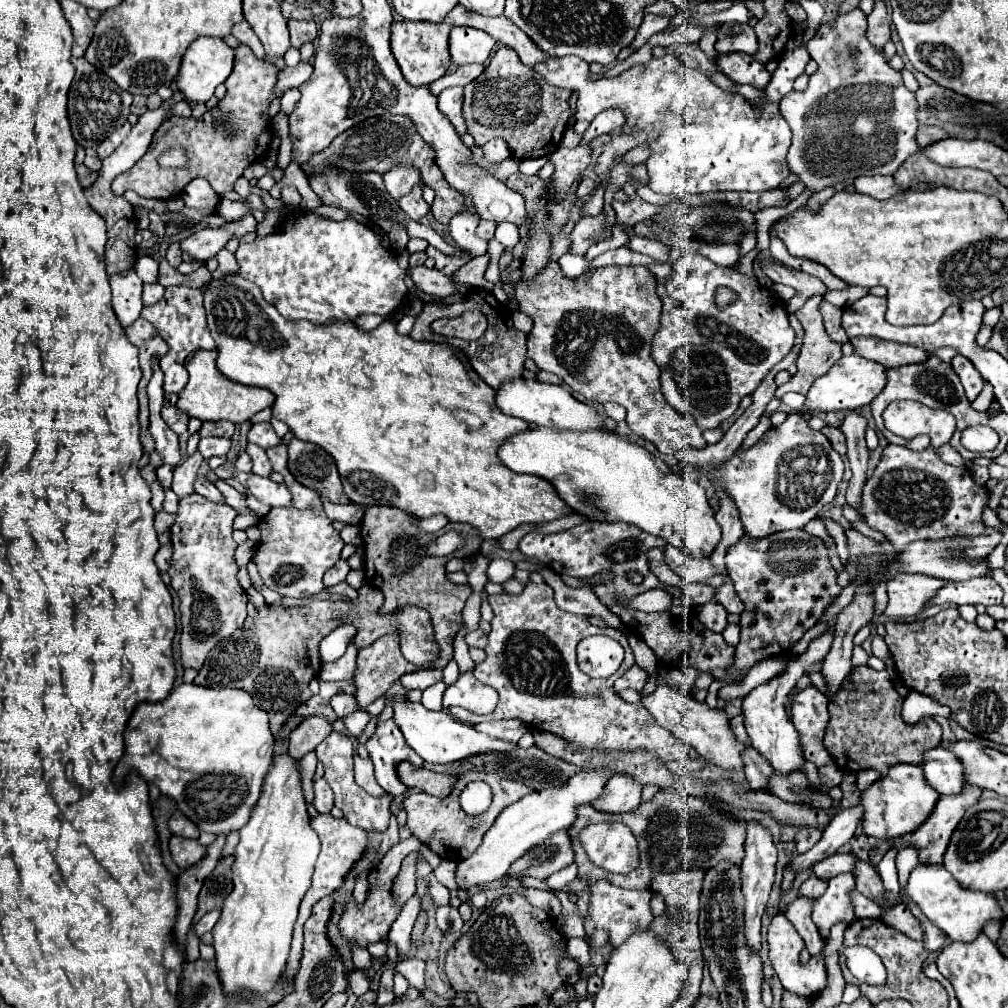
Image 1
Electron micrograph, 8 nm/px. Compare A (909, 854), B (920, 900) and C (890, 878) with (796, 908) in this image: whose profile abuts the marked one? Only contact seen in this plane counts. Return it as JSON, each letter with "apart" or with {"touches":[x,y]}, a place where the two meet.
{"A":"apart","B":"apart","C":"apart"}

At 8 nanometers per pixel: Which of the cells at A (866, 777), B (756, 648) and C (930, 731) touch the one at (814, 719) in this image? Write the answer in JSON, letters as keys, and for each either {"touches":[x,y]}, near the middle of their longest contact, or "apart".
{"A":"apart","B":"apart","C":{"touches":[824,734]}}

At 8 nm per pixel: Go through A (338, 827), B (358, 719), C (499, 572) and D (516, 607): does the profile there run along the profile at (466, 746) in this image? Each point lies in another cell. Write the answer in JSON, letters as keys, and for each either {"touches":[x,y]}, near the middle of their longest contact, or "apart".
{"A":"apart","B":"apart","C":"apart","D":{"touches":[460,719]}}

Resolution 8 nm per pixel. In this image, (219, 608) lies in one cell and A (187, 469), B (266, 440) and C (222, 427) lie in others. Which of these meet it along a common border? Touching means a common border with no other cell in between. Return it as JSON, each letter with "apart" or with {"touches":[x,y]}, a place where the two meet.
{"A":{"touches":[187,496]},"B":"apart","C":"apart"}

